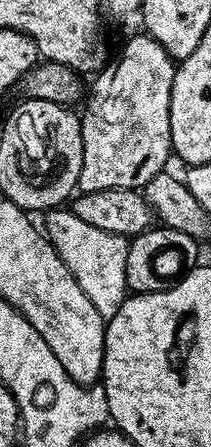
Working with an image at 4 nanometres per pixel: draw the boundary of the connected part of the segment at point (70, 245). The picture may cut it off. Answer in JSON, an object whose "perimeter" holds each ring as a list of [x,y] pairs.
{"perimeter":[[[55,207],[45,214],[44,232],[54,244],[54,250],[64,259],[68,271],[80,283],[80,291],[88,295],[92,307],[100,311],[104,318],[110,318],[120,311],[126,301],[126,260],[128,259],[127,238],[112,235],[108,231],[100,231],[100,227],[92,227],[84,223],[84,219],[76,219],[76,215],[66,207]]]}

